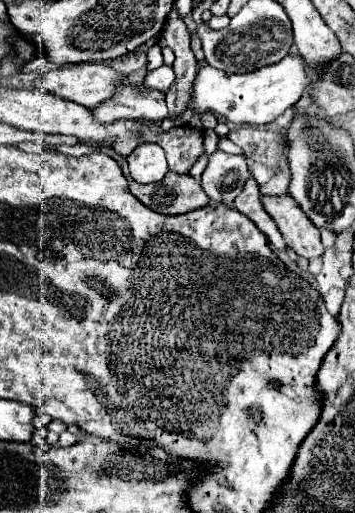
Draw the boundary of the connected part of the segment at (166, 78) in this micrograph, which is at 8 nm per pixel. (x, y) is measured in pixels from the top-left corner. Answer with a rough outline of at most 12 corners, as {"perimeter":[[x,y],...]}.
{"perimeter":[[172,67],[148,71],[146,85],[166,94],[174,83]]}

